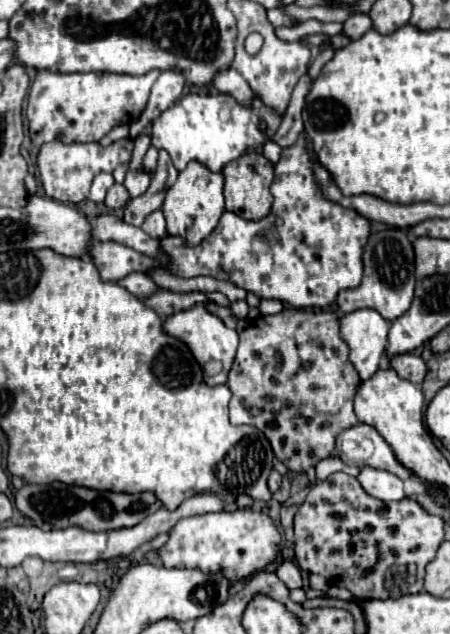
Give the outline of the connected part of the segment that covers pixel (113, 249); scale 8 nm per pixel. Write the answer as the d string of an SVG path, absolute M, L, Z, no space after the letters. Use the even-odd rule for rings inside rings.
M96 242L90 254L104 282L118 282L132 272L148 272L148 266L164 266L156 258L144 258L120 242Z

